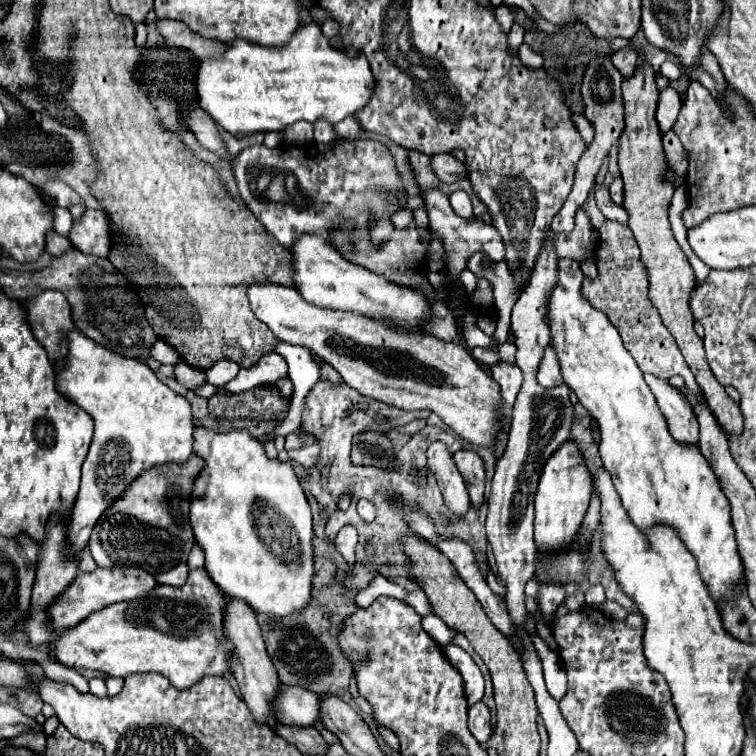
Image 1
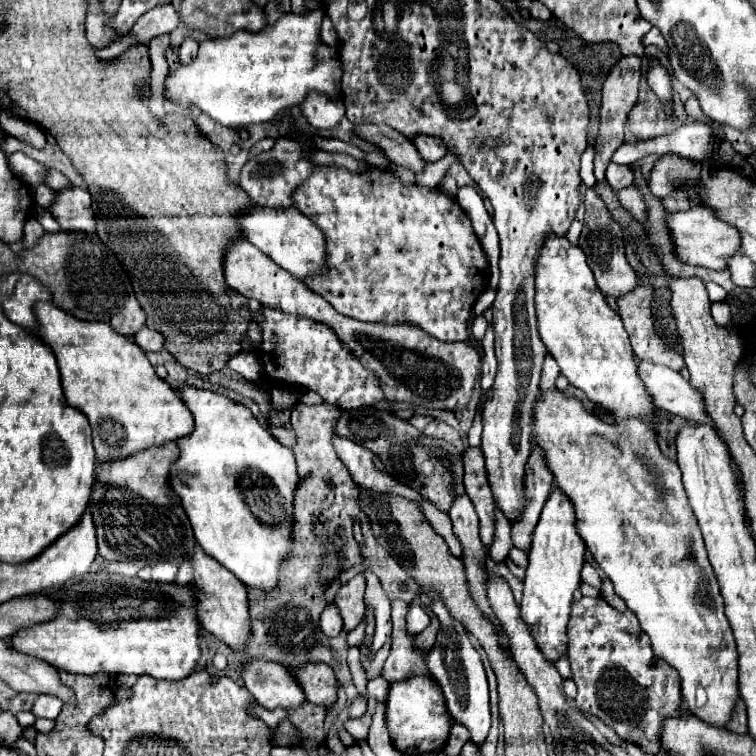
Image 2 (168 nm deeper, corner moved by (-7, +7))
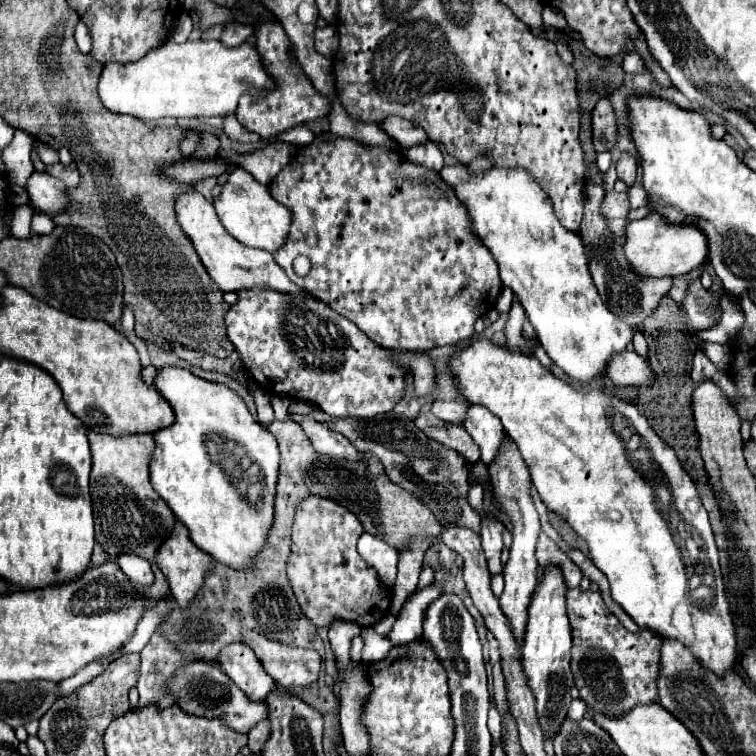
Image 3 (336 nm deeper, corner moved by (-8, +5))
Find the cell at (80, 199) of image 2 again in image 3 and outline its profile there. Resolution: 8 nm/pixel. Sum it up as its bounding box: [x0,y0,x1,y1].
[28,172,68,218]

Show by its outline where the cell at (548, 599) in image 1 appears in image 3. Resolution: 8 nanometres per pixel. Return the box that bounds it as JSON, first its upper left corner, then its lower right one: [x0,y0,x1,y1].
[522,566,574,738]

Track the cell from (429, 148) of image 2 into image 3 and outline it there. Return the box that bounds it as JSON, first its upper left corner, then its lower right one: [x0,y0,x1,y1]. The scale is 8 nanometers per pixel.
[382,118,428,148]

